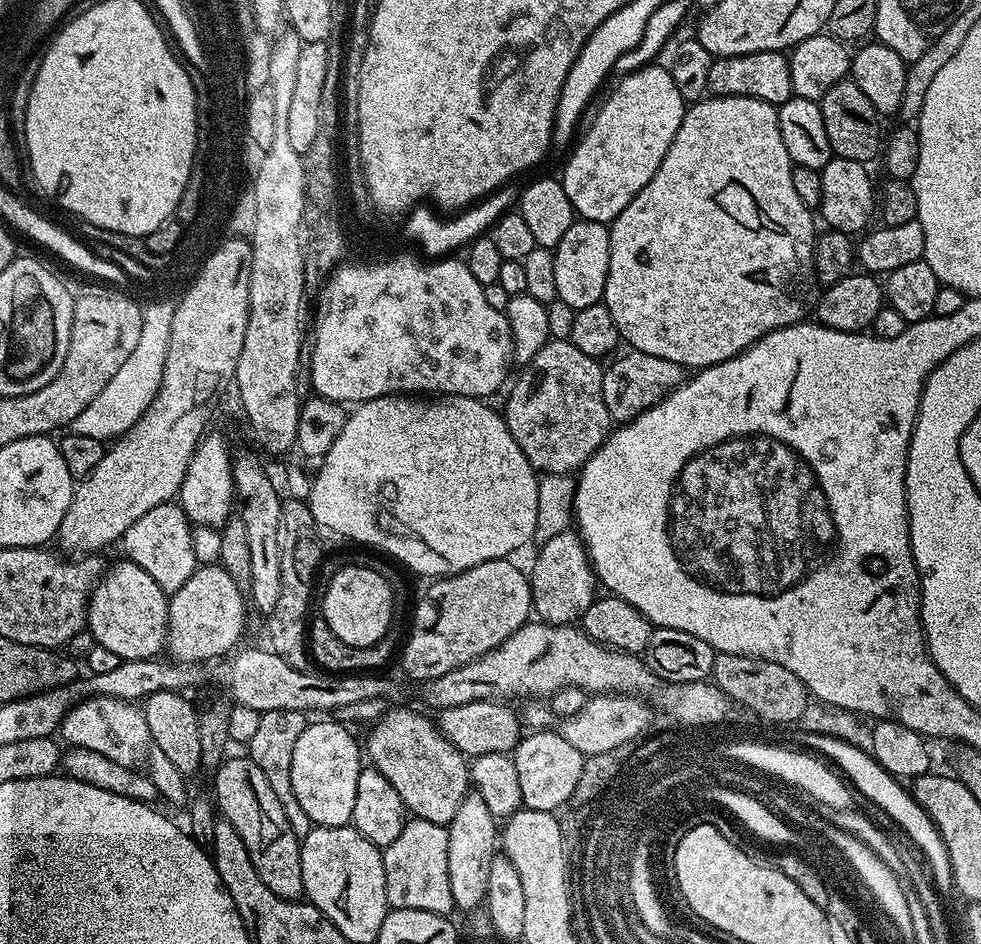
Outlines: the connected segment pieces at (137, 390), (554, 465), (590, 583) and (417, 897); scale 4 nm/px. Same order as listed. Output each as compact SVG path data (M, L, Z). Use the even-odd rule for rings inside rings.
M175 303L170 306L158 304L149 309L148 316L145 316L145 328L130 358L126 358L126 362L122 362L118 369L118 374L114 374L114 378L106 382L102 394L98 394L98 398L94 398L94 402L90 402L90 406L86 406L86 410L82 410L78 418L74 418L70 425L71 431L86 434L86 438L108 442L123 436L132 429L134 422L138 422L138 418L142 418L146 406L154 402L158 386L162 382L162 370L166 366L166 346L170 346L170 325L174 323L175 309Z
M552 338L519 371L520 377L508 396L508 405L502 408L510 434L514 434L514 442L522 446L522 454L526 454L537 473L553 472L563 476L575 473L598 451L614 427L612 415L606 410L606 402L602 398L604 368L601 361L597 357L582 354L582 350L578 350L571 339Z
M572 530L554 534L554 538L539 545L530 571L530 583L535 615L546 624L575 625L598 596L598 581L588 563L588 551L583 540Z
M415 818L405 819L402 834L398 834L398 838L383 849L389 905L406 910L451 913L454 905L450 894L450 870L446 866L447 853L448 830L445 825Z

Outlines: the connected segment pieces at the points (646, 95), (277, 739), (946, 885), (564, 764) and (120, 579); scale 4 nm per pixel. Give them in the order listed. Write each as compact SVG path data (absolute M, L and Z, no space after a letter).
M653 62L646 64L636 72L627 73L624 81L604 100L604 105L596 112L592 125L584 137L571 149L572 157L564 168L562 183L566 190L566 198L570 198L572 211L579 219L593 220L599 224L611 225L612 221L630 206L630 202L654 178L662 158L666 158L666 150L670 150L670 142L674 142L674 134L678 134L678 126L682 126L682 118L686 111L686 102L682 94L678 94L678 86L674 86L674 78L670 78L667 67Z
M298 710L261 712L254 738L250 738L246 745L248 759L254 762L254 766L258 766L258 770L262 770L262 774L266 774L274 795L278 798L278 802L282 802L282 810L290 822L290 830L294 830L298 838L310 834L310 830L314 827L306 810L302 810L298 798L294 798L294 782L290 782L290 766L294 766L294 745L302 735L302 730L308 728L309 723L309 717Z
M820 732L816 733L814 736L814 747L812 748L816 756L835 765L850 781L851 787L863 799L882 806L882 810L886 810L886 814L890 814L890 818L894 818L894 822L898 822L898 826L902 831L919 846L921 857L926 861L926 864L928 860L929 865L927 864L927 867L930 869L930 876L934 881L936 891L940 894L945 894L948 891L951 893L954 885L948 851L942 842L939 830L934 826L932 819L920 809L920 803L914 799L911 791L896 777L888 773L877 760L872 759L867 751L856 748L835 735L832 737L823 736Z
M556 730L529 731L516 745L511 757L518 769L523 807L550 813L564 808L574 786L578 786L578 778L582 778L582 766L586 759Z
M120 558L116 565L109 567L101 576L92 596L88 599L87 631L97 644L106 646L113 654L118 654L120 660L150 660L159 657L165 651L168 642L168 601L169 593L162 591L158 582L142 570L134 561Z

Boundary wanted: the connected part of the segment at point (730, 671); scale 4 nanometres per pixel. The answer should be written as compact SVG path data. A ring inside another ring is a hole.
M717 652L710 680L713 684L722 684L723 689L731 693L733 701L742 700L764 716L780 719L785 726L791 723L793 717L800 721L805 719L810 701L809 690L798 678L798 674L786 670L786 666L778 666L778 662L757 656Z

